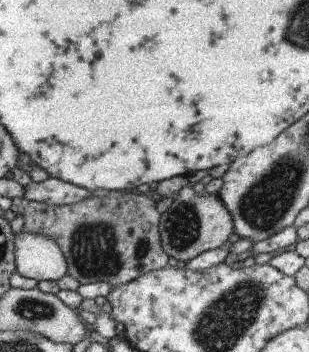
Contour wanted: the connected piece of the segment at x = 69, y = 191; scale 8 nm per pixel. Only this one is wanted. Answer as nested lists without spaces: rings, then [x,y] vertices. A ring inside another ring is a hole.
[[[51,175],[42,182],[35,183],[31,181],[24,188],[26,190],[23,198],[31,202],[49,204],[50,206],[76,204],[95,194],[87,188],[79,187]]]

